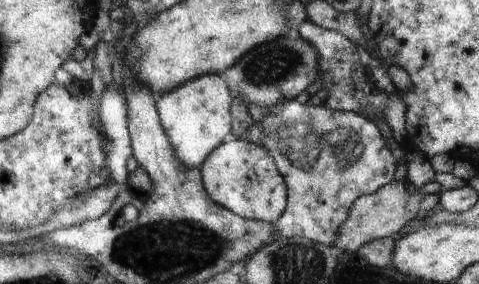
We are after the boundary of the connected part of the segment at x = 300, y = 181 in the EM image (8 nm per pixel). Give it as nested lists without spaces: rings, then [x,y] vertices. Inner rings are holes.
[[[292,99],[276,112],[258,121],[262,130],[262,145],[271,152],[287,185],[287,210],[275,222],[280,237],[304,237],[334,248],[339,242],[339,230],[350,218],[351,206],[363,195],[375,193],[394,180],[396,160],[384,144],[384,138],[362,113],[332,110],[322,106],[302,105]]]

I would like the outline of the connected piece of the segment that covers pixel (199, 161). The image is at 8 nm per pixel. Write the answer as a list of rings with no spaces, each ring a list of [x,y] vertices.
[[[220,73],[199,76],[159,97],[160,116],[163,119],[162,124],[166,128],[166,134],[175,143],[176,150],[180,154],[180,160],[186,166],[189,168],[201,168],[219,146],[222,146],[233,137],[234,118],[232,105],[234,101],[235,98],[232,94],[231,86],[226,84],[226,76]]]

